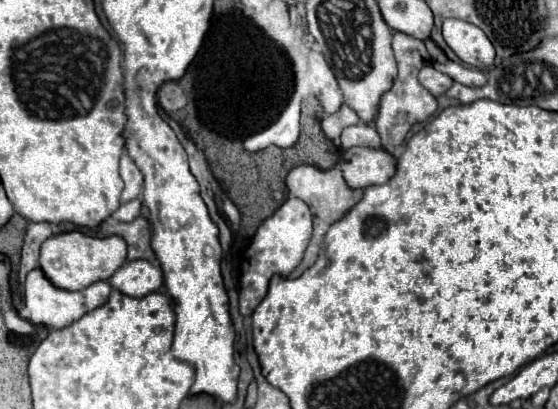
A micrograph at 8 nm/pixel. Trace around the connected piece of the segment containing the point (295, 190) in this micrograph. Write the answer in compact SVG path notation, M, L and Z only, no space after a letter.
M312 165L294 167L294 169L288 173L288 177L286 177L286 187L288 187L288 191L290 191L294 197L302 199L302 201L310 207L312 217L314 217L314 235L312 235L312 241L310 241L306 253L304 253L302 263L300 263L300 265L296 267L296 271L290 275L292 279L296 279L296 277L300 277L308 267L314 265L314 261L316 261L316 257L318 257L320 243L322 243L326 231L330 229L332 223L340 221L340 219L362 199L362 191L360 191L360 189L350 189L350 187L344 183L342 171L340 171L338 167L332 167L332 169L328 169L328 171L322 171L322 169L312 167Z

